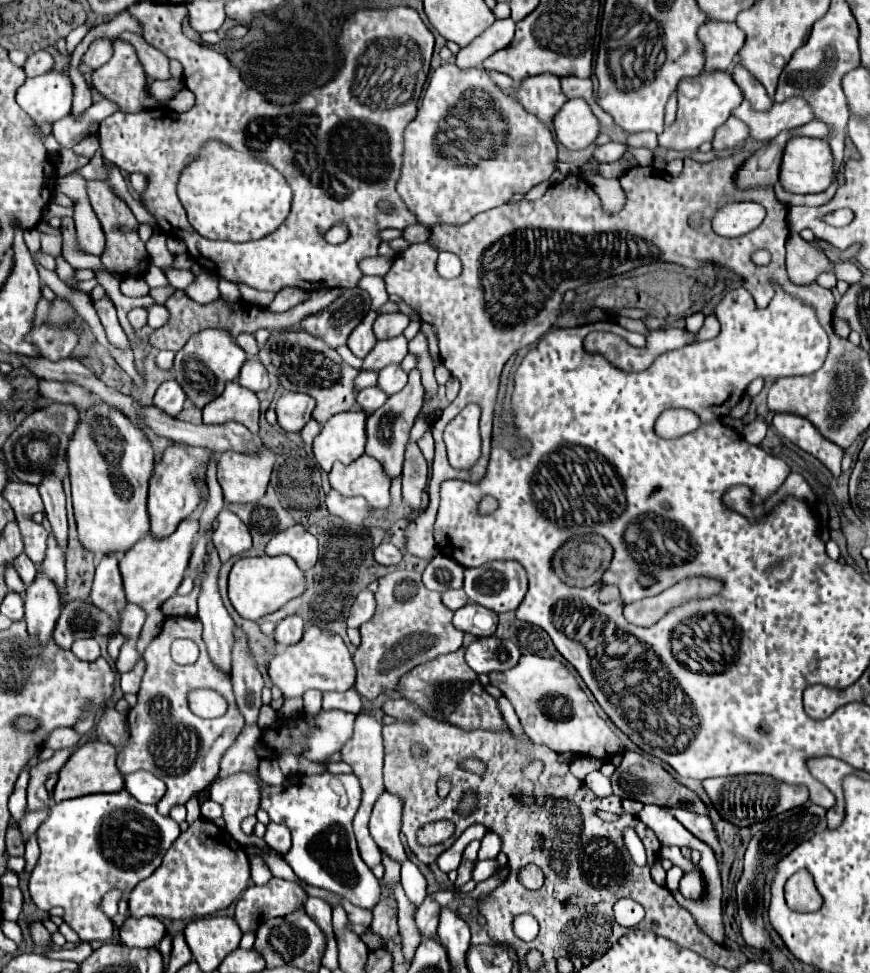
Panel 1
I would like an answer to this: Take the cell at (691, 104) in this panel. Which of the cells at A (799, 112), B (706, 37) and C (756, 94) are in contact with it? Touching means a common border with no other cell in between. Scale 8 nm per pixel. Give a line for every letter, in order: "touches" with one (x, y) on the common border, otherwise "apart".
A: touches (735, 107)
B: touches (715, 71)
C: touches (736, 85)

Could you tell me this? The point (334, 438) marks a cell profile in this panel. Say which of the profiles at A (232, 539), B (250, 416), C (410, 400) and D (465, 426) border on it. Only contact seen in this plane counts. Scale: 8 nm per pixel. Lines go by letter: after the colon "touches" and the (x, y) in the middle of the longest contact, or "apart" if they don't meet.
A: apart
B: apart
C: touches (365, 434)
D: apart

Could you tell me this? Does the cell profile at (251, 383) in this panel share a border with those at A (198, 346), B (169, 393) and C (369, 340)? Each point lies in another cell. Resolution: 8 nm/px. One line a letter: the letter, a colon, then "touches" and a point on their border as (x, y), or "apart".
A: touches (241, 368)
B: apart
C: apart

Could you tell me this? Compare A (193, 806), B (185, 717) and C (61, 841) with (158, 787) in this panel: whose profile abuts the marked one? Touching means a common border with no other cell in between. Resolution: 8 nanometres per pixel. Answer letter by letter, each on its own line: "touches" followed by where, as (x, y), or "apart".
A: apart
B: touches (155, 776)
C: touches (137, 799)

